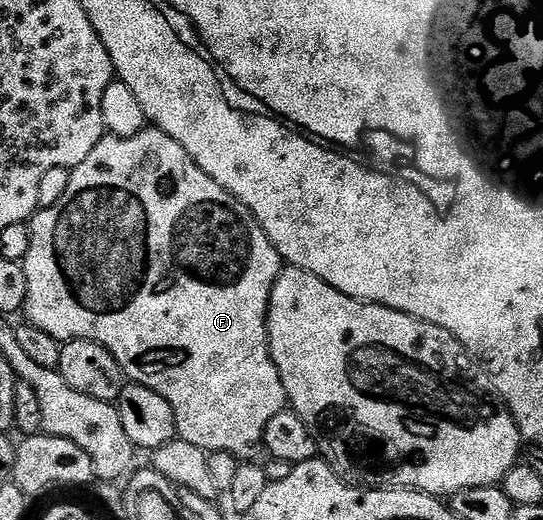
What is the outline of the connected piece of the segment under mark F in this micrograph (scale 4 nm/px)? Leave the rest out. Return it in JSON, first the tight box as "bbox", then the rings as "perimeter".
{"bbox":[23,129,288,460],"perimeter":[[[144,129],[143,133],[128,138],[105,136],[81,160],[79,166],[70,171],[65,194],[52,207],[36,213],[29,223],[31,243],[29,256],[23,263],[25,276],[29,280],[29,292],[25,307],[26,321],[32,326],[49,332],[58,342],[72,342],[75,338],[99,342],[117,360],[128,383],[144,386],[161,396],[173,408],[175,433],[180,439],[208,452],[225,452],[240,460],[247,460],[263,441],[263,433],[280,410],[288,405],[287,393],[281,384],[275,362],[271,359],[271,347],[267,344],[267,309],[271,293],[280,274],[285,269],[283,257],[273,248],[269,236],[251,217],[251,211],[242,206],[217,180],[208,176],[201,167],[162,130]]]}

